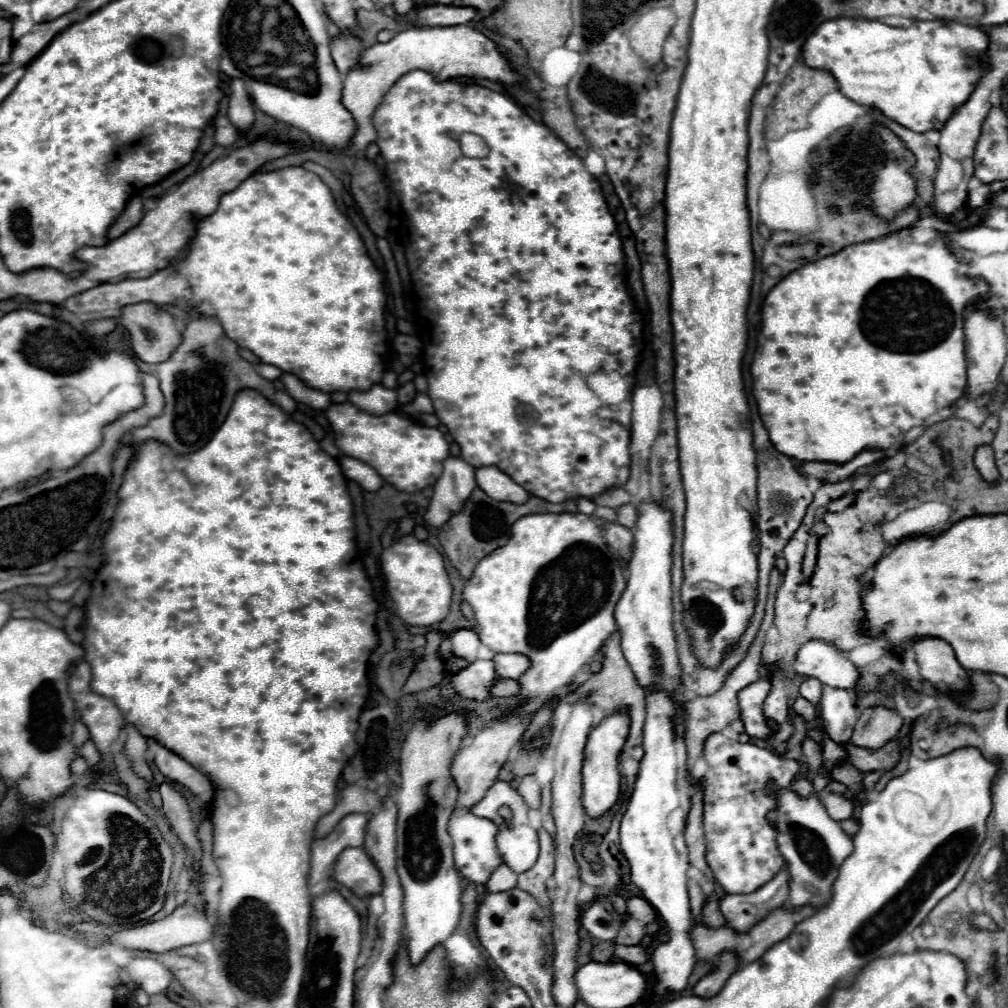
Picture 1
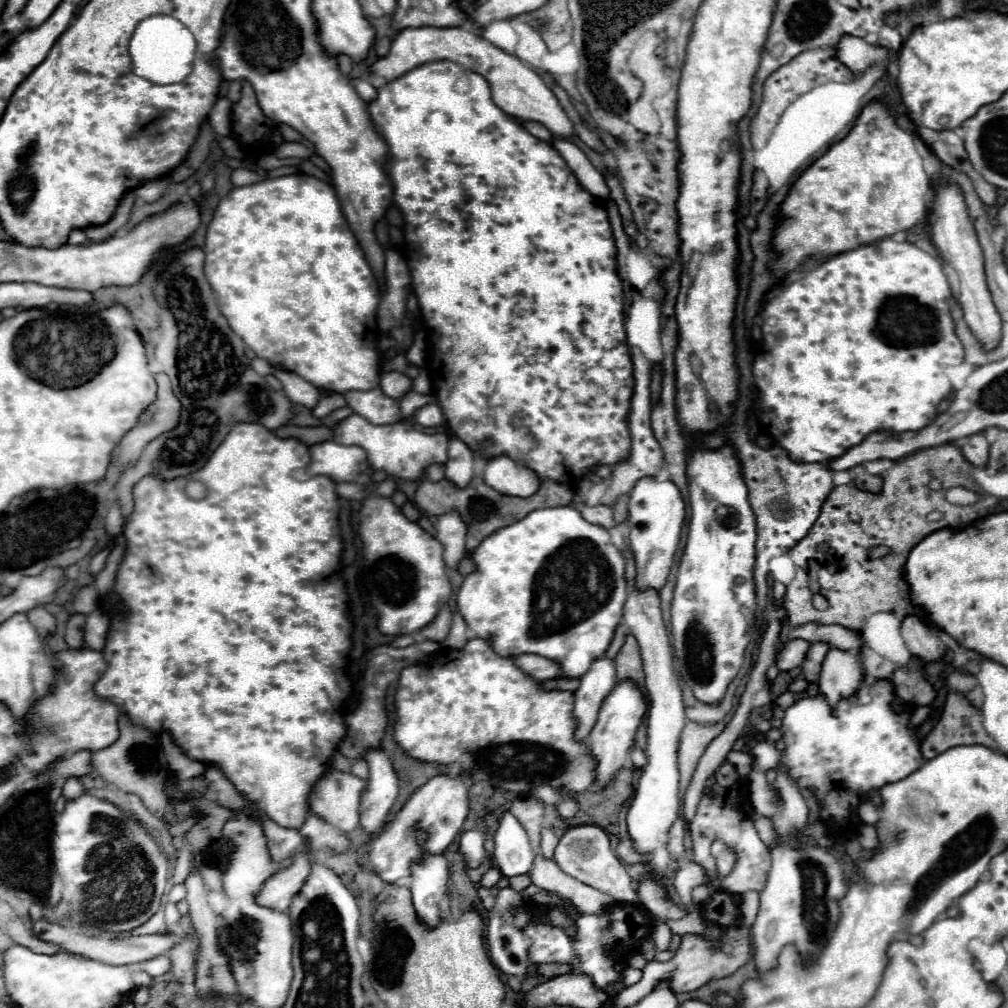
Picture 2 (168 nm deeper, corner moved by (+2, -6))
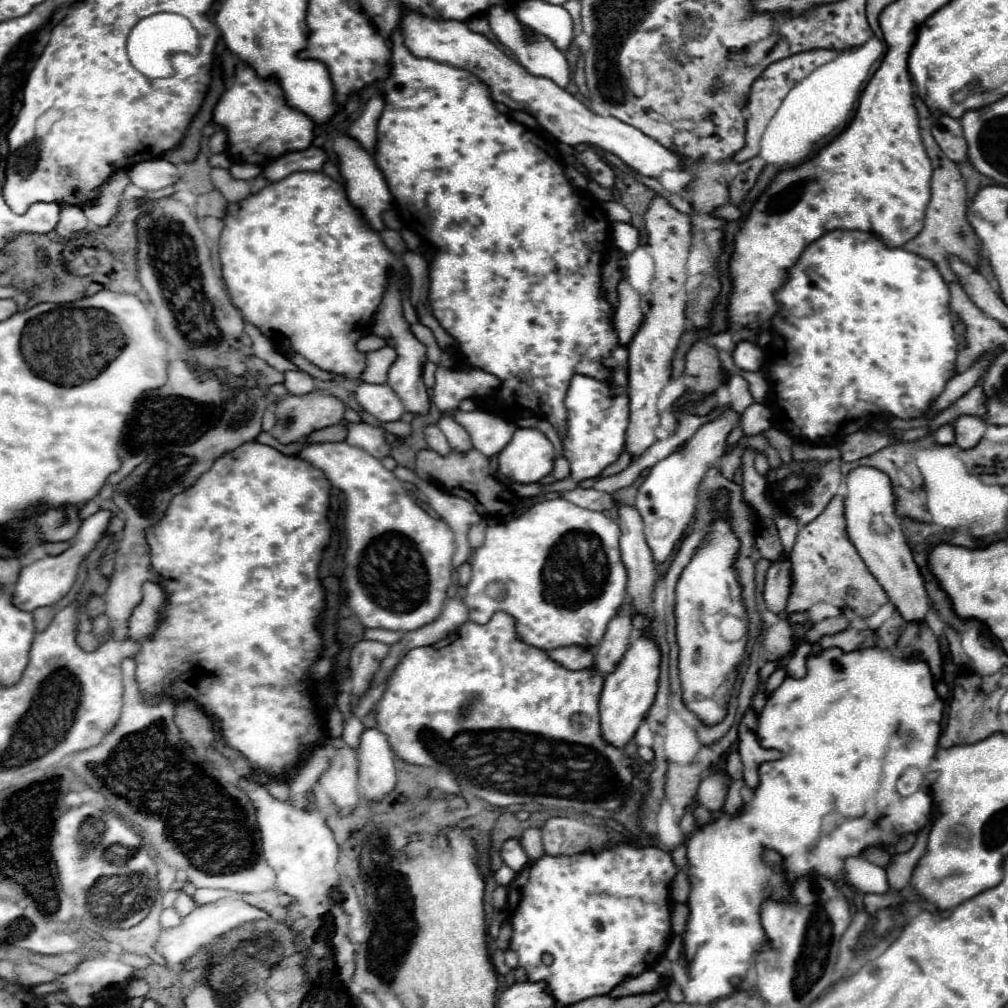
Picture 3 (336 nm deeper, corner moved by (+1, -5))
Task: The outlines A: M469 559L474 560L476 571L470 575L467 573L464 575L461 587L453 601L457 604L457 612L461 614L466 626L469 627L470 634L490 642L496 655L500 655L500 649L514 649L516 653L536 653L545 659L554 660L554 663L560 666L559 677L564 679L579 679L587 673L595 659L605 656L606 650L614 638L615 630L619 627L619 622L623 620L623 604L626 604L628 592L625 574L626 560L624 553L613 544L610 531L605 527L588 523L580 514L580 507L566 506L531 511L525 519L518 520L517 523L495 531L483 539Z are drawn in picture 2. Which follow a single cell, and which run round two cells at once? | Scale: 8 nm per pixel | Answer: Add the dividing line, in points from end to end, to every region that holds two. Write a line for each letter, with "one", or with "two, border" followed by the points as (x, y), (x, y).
A: one

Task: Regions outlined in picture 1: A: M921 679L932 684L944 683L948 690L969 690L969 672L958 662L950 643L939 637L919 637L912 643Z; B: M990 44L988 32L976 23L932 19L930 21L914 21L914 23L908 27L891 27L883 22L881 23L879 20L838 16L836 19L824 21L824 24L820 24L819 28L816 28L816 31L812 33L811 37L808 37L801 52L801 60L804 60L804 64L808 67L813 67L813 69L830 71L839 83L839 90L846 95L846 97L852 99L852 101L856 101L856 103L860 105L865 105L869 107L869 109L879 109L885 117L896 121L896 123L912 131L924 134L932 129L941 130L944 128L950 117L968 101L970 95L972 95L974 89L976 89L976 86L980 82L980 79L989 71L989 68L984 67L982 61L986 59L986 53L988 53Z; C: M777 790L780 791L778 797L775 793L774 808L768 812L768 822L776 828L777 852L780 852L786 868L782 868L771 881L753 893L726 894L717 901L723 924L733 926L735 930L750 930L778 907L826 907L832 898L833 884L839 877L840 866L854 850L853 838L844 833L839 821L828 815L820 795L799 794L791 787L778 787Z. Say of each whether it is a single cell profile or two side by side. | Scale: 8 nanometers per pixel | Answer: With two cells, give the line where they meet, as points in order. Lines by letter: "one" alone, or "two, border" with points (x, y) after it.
A: one
B: one
C: two, border (786, 868), (788, 880), (787, 896), (784, 900), (785, 905)

